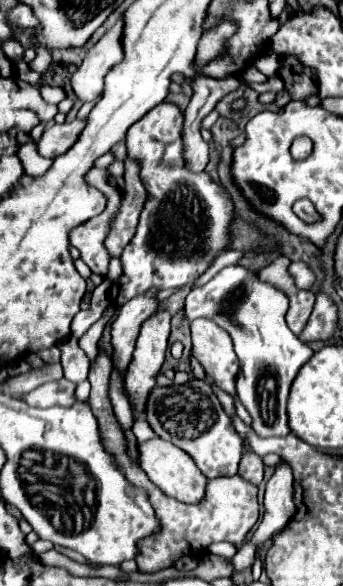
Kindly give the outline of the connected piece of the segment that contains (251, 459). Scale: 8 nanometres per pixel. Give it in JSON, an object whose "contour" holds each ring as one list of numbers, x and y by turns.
{"contour":[[244,452,242,460,240,460,240,470,238,474,252,482,252,484,260,484,262,482,262,474,264,474,264,464,262,464,262,458,256,456,254,452]]}

